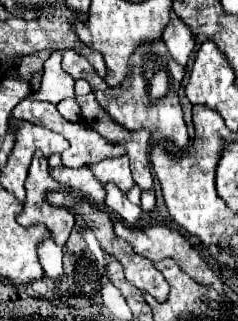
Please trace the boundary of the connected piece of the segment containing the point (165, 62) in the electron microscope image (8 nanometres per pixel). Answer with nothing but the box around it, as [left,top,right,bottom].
[62,42,188,148]

